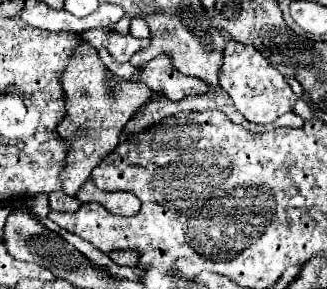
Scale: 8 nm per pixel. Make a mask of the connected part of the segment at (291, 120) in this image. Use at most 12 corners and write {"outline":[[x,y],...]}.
{"outline":[[283,114],[279,120],[264,125],[264,132],[283,126],[297,128],[303,124],[297,114]]}

